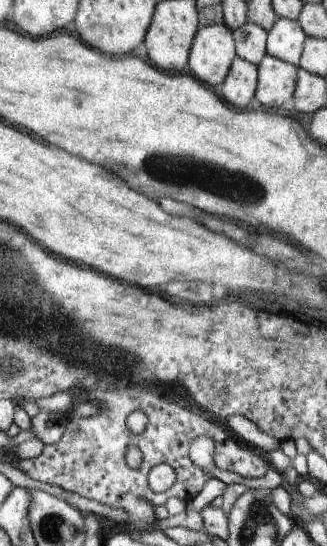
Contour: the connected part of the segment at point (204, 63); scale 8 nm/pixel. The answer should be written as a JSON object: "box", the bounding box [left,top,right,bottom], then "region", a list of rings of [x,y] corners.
{"box":[188,23,237,89],"region":[[[226,23],[200,27],[188,67],[199,80],[219,89],[237,56],[234,30]]]}

